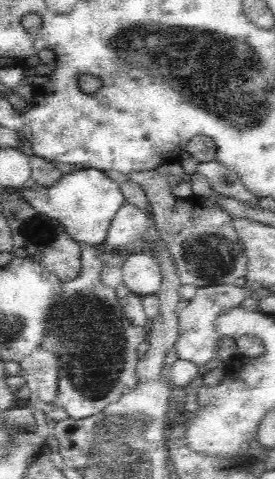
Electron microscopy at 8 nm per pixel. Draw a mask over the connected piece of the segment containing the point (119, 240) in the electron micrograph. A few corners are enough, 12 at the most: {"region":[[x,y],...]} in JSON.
{"region":[[125,201],[113,217],[105,250],[135,252],[148,217]]}

